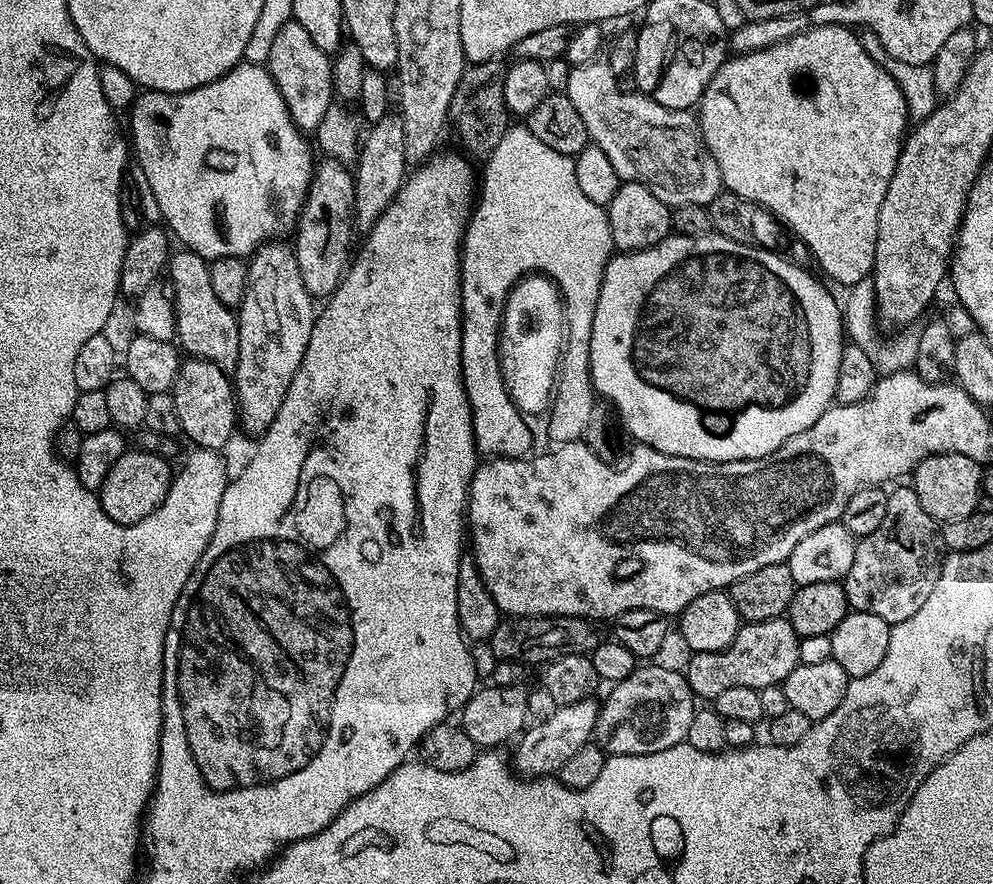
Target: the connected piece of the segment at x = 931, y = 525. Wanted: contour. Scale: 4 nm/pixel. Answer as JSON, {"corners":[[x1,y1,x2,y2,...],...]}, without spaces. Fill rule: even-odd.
{"corners":[[912,487,891,489,888,492,886,514,882,518,882,523,871,534,857,539,854,563,850,565,850,570,842,581,849,609,854,612,878,614,878,618,891,625,906,622,906,618,916,613,922,602,926,602,926,598,930,598,934,585,938,583,938,574,942,570,946,555,940,530,941,525,934,518,930,518,930,514,926,514,926,509,922,502,918,502,918,494]]}

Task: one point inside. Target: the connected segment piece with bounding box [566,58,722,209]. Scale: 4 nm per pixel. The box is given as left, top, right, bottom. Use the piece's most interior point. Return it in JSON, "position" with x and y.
{"position":[662,148]}

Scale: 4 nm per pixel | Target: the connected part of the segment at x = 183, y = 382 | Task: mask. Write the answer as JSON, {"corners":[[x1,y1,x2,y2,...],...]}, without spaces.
{"corners":[[188,358,183,361,170,389,174,398,174,410,178,410,180,432,193,440,196,448,223,449,223,444,238,428,238,409,233,381,209,360]]}

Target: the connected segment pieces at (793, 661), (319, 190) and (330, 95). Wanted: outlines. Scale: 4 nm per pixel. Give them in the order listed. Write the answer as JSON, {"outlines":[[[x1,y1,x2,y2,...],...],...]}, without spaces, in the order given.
{"outlines":[[[787,618,745,623,729,648,689,655,688,668,686,667,688,684,693,693,704,702,715,701,716,696,730,686,761,689,783,684,790,670,794,670,801,663,798,658,799,641,800,637]],[[324,158,312,170,312,181,308,187,308,197,300,208,300,215,296,221,294,237,294,251,298,270,302,274,302,286,306,286,308,293,313,298,327,298,332,291,339,287,340,280,350,263,352,248,352,232,354,233,354,182,353,173,339,160]],[[291,19,284,23,282,30,278,30,270,46,266,67,296,127,305,134,315,133,323,115,334,104,333,61,329,53,318,50,318,45,310,39,310,33,299,22]]]}

